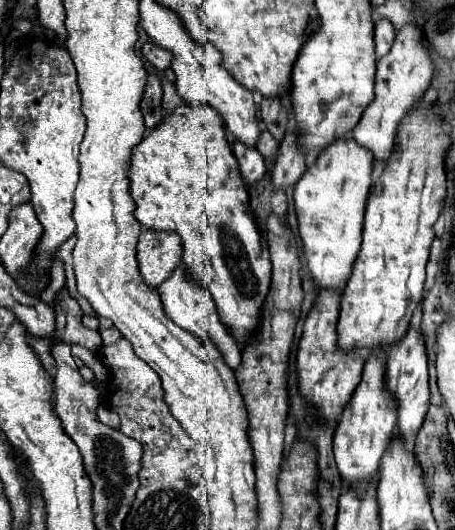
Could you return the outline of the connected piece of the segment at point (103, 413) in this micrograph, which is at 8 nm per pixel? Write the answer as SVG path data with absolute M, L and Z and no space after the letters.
M100 404L98 408L98 420L106 426L112 426L112 428L118 428L118 416L114 412L110 412L104 404Z

